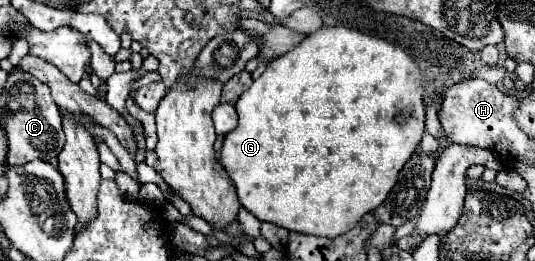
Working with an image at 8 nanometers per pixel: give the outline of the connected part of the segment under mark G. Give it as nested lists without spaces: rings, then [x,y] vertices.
[[[324,25],[318,31],[310,33],[298,47],[294,47],[286,55],[272,59],[268,63],[266,71],[250,85],[248,91],[244,91],[240,95],[240,99],[236,103],[240,121],[238,121],[238,127],[226,135],[218,161],[230,175],[230,179],[238,191],[238,199],[240,199],[242,207],[252,211],[260,221],[276,223],[288,231],[298,231],[298,233],[306,233],[306,235],[318,235],[318,237],[332,239],[336,235],[342,235],[342,231],[350,231],[362,219],[362,215],[366,215],[372,209],[376,209],[378,205],[382,205],[384,199],[388,197],[388,193],[392,191],[400,169],[414,155],[414,151],[418,149],[418,145],[422,141],[428,85],[430,85],[430,79],[420,71],[420,65],[398,43],[380,39],[376,35],[370,35],[370,33],[352,29],[352,27],[344,29],[342,25],[336,25],[336,27]]]

